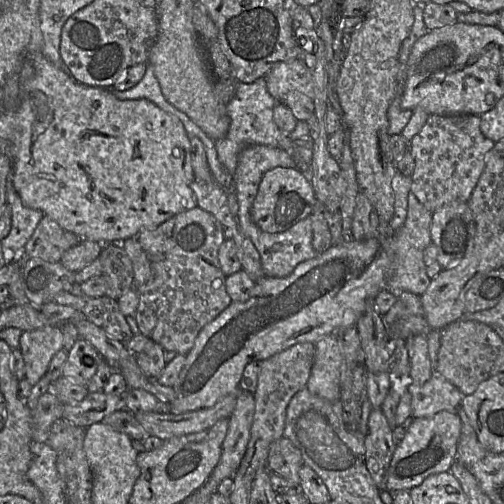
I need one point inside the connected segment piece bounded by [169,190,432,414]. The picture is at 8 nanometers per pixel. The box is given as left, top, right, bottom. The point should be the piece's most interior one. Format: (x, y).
(326, 294)

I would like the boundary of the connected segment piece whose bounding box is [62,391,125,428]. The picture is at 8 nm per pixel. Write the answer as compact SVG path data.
M103 391L88 393L82 402L65 406L62 419L75 426L87 428L101 422L104 417L113 412L124 408L125 401L123 395L111 395Z

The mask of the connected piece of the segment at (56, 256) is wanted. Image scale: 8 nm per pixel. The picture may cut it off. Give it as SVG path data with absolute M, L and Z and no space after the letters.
M45 215L25 245L22 261L41 258L48 262L60 262L64 253L80 241L77 235L66 231Z

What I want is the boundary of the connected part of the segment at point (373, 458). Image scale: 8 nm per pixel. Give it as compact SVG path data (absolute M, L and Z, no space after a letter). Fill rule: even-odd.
M373 408L365 436L365 462L373 482L381 491L385 490L387 472L396 446L393 429L382 410Z

